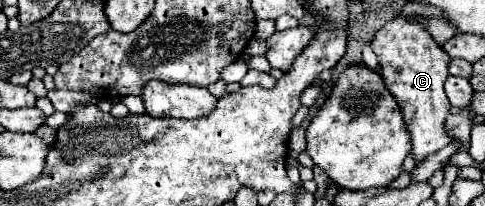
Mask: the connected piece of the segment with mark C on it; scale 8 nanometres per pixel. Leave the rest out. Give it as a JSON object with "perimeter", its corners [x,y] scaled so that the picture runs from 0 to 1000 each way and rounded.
{"perimeter":[[[814,83],[798,102],[769,180],[765,238],[786,296],[786,364],[794,383],[798,432],[806,461],[819,481],[839,636],[847,646],[847,694],[852,723],[847,743],[856,752],[860,782],[876,772],[885,743],[926,704],[926,665],[918,655],[913,597],[918,568],[926,558],[926,481],[913,442],[913,403],[922,383],[922,316],[926,316],[926,267],[893,199],[889,160],[860,102],[835,92],[835,83]]]}

